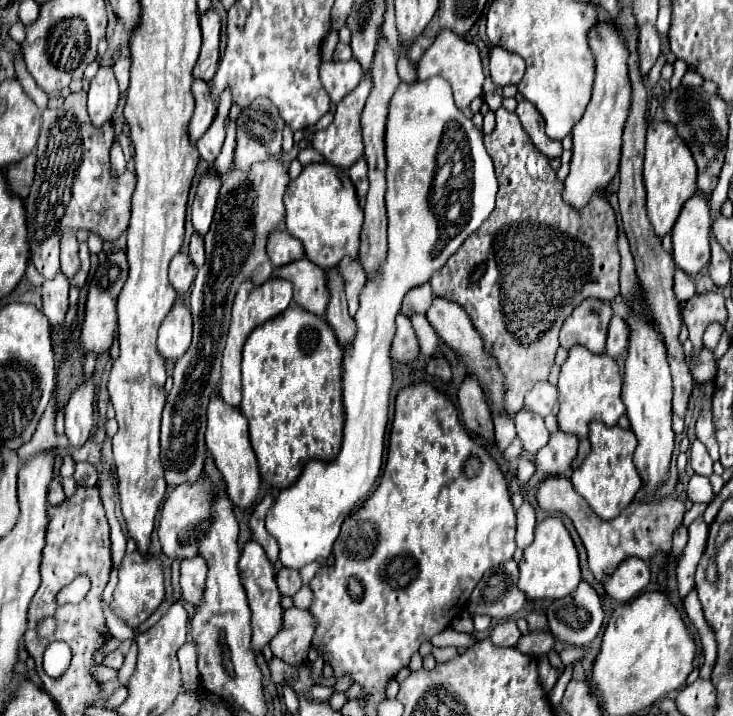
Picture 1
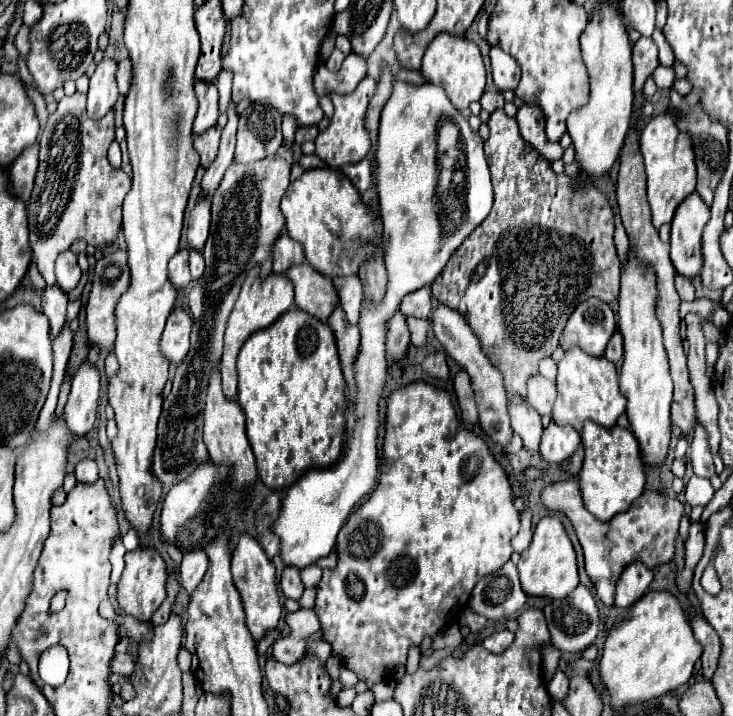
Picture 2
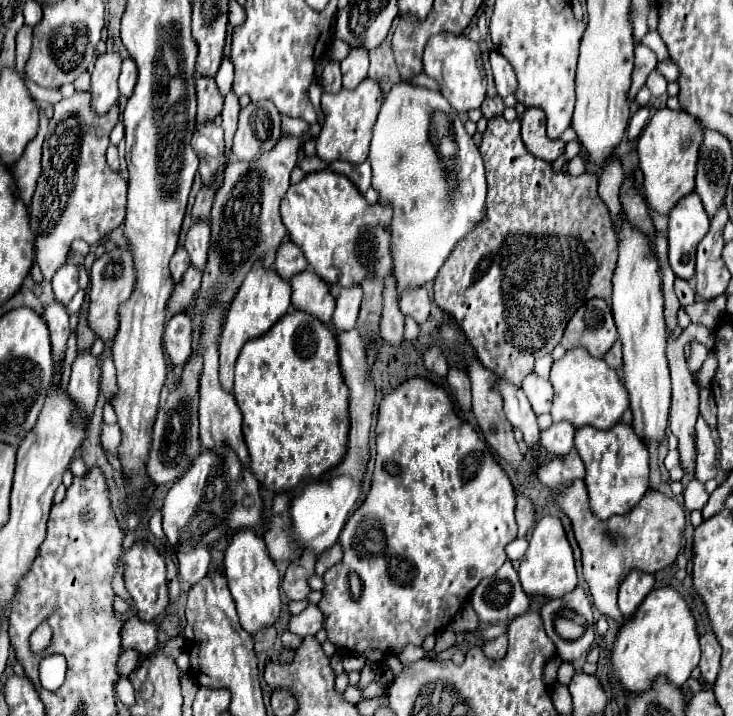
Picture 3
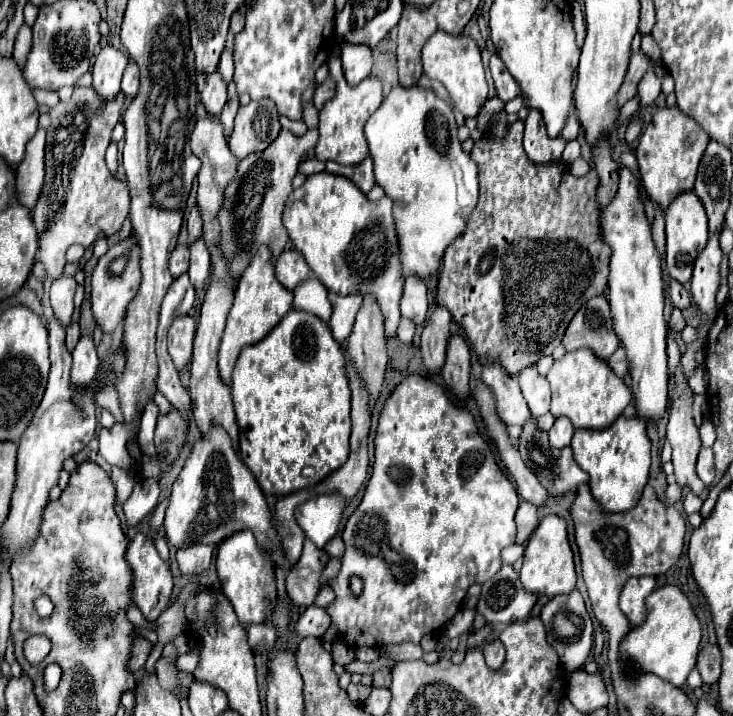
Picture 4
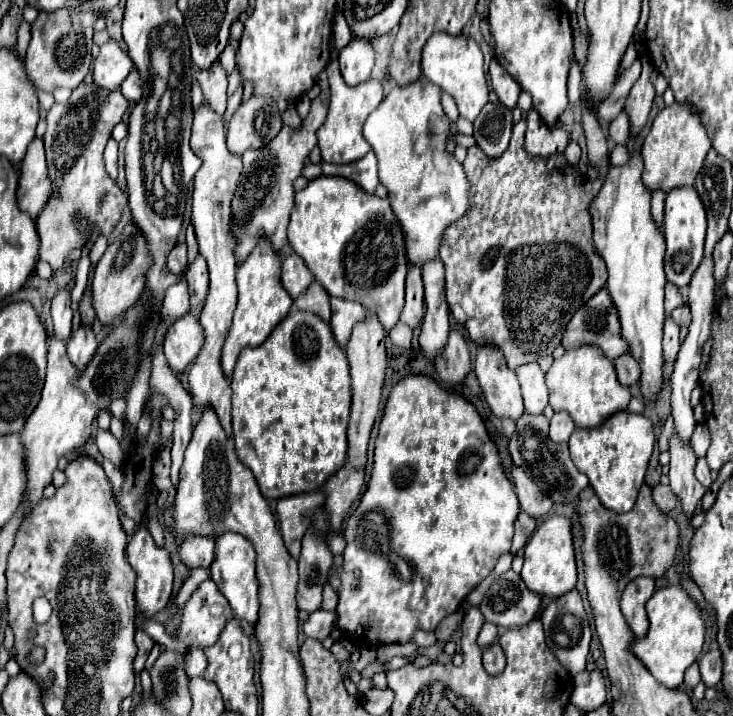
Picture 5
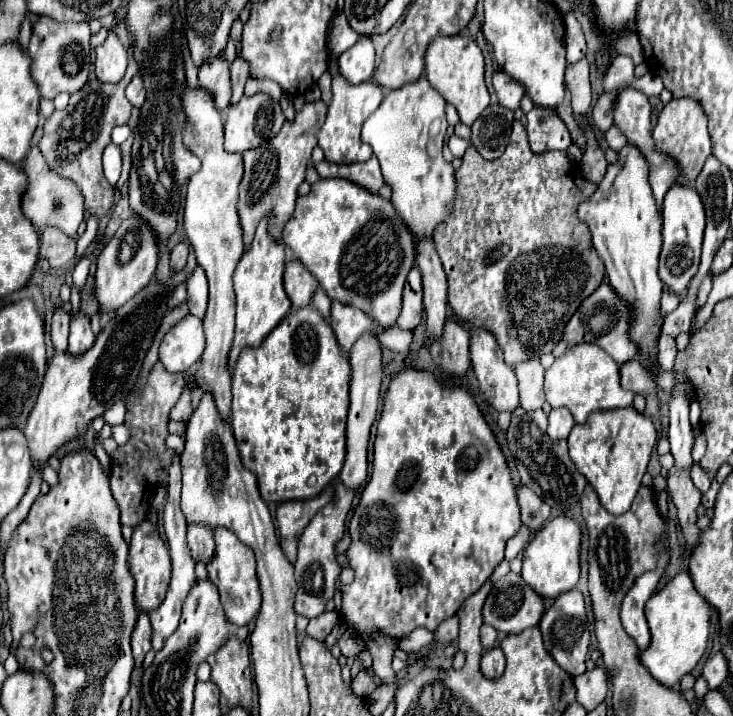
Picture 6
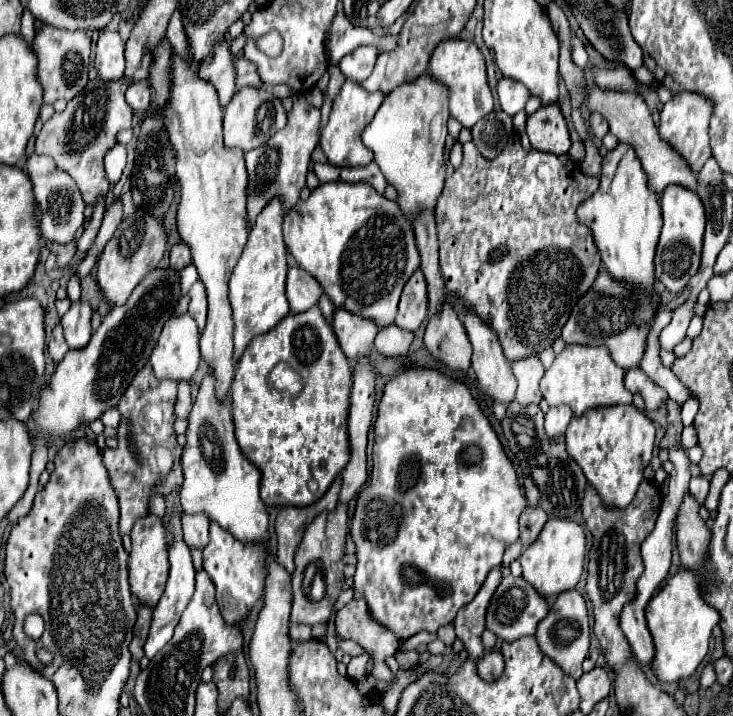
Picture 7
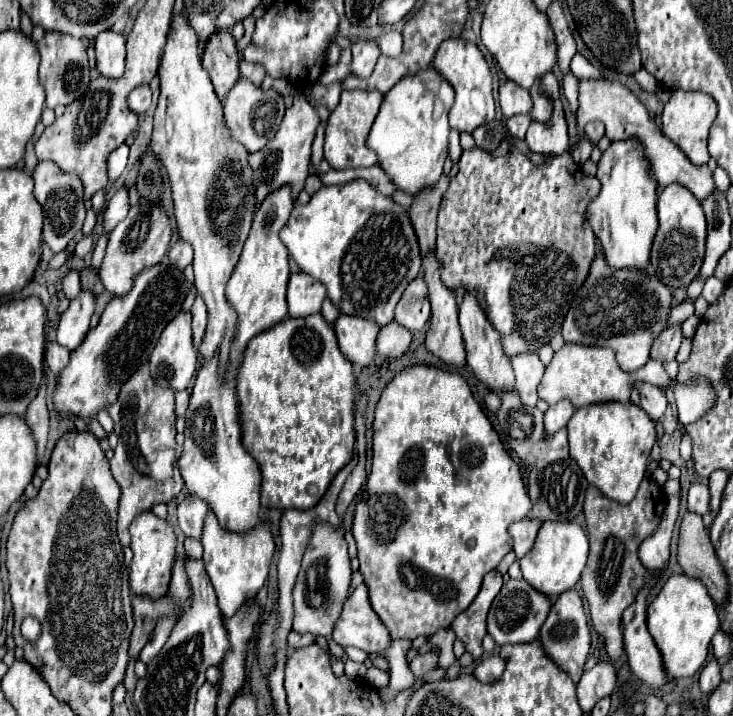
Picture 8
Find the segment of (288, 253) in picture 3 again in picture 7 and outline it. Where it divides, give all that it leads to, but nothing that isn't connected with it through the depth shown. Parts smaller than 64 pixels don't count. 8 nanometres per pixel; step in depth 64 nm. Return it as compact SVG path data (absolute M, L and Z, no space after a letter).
M302 268L288 270L286 298L288 298L292 314L302 314L302 312L308 312L310 308L318 306L322 294L324 294L324 290L314 276L304 272Z

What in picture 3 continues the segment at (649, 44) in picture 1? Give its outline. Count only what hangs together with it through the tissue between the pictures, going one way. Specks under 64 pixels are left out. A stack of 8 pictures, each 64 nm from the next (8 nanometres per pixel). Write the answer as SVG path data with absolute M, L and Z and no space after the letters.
M638 44L636 50L634 50L634 72L632 72L632 84L630 84L630 90L628 90L630 100L644 86L648 72L652 72L654 68L656 68L656 54L648 46Z

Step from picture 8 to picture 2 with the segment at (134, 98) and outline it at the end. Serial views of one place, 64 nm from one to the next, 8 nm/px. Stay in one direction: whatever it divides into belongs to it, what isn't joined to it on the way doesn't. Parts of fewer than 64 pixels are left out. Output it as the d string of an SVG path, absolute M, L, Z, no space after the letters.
M130 58L126 60L120 60L118 64L118 88L120 88L120 98L118 98L118 104L116 104L116 114L118 114L118 122L120 122L120 114L122 114L122 104L124 104L124 98L132 86L132 62Z

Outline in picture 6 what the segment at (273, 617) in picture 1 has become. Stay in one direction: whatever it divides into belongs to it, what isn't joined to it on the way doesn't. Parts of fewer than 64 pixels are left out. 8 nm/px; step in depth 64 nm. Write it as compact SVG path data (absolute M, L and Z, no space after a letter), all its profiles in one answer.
M216 528L214 530L214 556L208 560L206 570L208 570L208 578L216 584L218 594L220 594L220 604L224 608L224 614L228 618L228 622L236 624L236 626L244 626L248 624L262 602L262 592L260 592L260 584L258 584L258 576L256 576L256 558L252 548L248 548L246 544L242 544L234 532L226 530L226 528Z

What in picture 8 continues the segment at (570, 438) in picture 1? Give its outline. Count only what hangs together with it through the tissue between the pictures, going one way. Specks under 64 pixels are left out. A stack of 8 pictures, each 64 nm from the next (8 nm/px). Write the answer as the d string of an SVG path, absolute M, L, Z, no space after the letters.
M564 398L564 400L560 400L558 404L552 404L548 410L546 410L546 414L544 414L544 428L546 428L546 432L548 434L554 434L554 432L558 432L560 428L564 428L566 424L568 424L568 420L570 420L570 416L574 414L574 406L572 406L572 402L568 400L568 398Z

